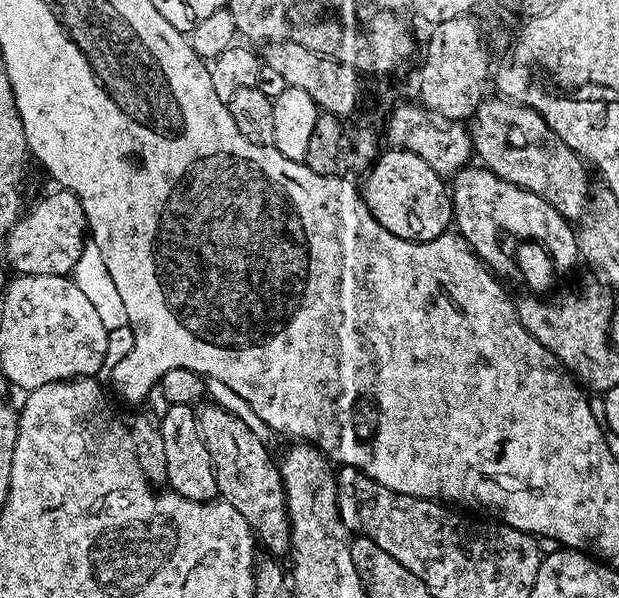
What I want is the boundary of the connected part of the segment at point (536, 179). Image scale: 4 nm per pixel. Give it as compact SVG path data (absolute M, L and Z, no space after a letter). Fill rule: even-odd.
M481 101L475 109L474 118L470 119L469 129L474 157L488 170L501 176L501 180L509 180L509 184L517 184L521 188L533 192L533 196L541 196L541 200L545 200L545 204L553 204L553 208L557 208L557 212L561 212L563 218L582 219L589 209L589 185L587 186L585 170L587 168L583 159L573 153L559 139L557 132L553 132L553 128L549 128L549 124L545 124L545 120L536 110L516 102L498 101Z

